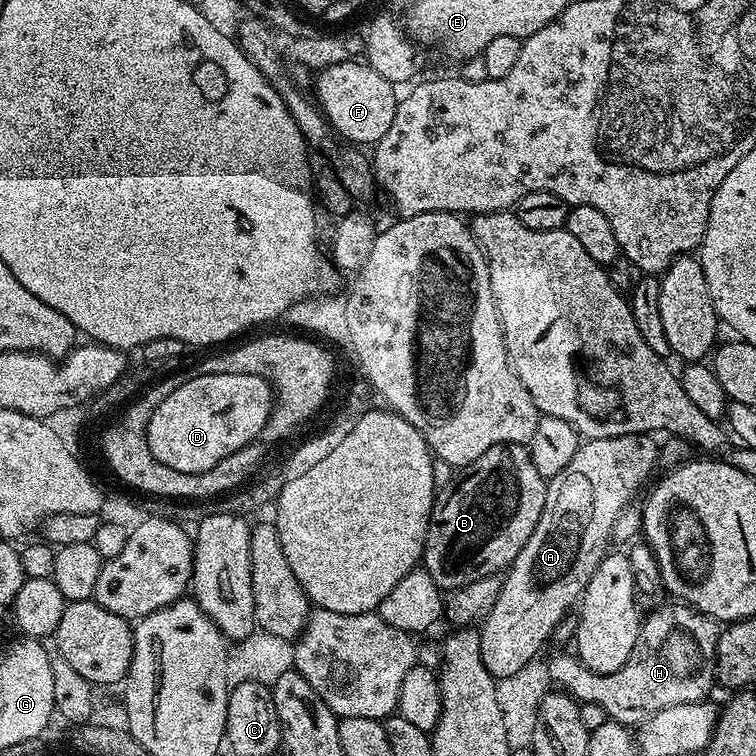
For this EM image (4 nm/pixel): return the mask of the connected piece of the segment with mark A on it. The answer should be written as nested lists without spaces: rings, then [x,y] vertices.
[[[648,434],[584,440],[570,466],[566,466],[562,474],[548,480],[542,518],[538,518],[534,534],[530,534],[526,546],[522,546],[518,558],[507,569],[498,602],[494,602],[494,610],[490,610],[490,614],[484,617],[479,629],[482,662],[497,680],[517,674],[527,663],[537,659],[544,643],[553,639],[556,628],[577,607],[594,570],[598,570],[609,551],[614,522],[618,522],[622,510],[633,503],[635,496],[632,495],[651,474],[652,467],[657,467],[658,444],[652,440],[655,439]]]

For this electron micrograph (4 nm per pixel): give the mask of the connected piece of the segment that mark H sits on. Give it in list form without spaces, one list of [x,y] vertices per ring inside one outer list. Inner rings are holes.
[[[672,602],[656,608],[643,617],[638,642],[634,642],[634,650],[630,650],[630,658],[626,658],[626,666],[622,666],[614,674],[598,674],[590,670],[580,661],[579,656],[556,656],[547,661],[549,678],[559,691],[568,693],[580,704],[594,704],[606,710],[609,720],[617,720],[625,726],[636,726],[648,719],[653,712],[666,706],[678,706],[686,702],[698,702],[707,697],[707,692],[714,688],[716,678],[716,647],[720,641],[717,621],[711,616],[703,616],[694,606],[684,602]]]

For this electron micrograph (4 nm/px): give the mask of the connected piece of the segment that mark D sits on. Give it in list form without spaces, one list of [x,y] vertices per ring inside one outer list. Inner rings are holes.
[[[205,374],[191,378],[184,386],[179,386],[174,394],[158,402],[158,410],[150,414],[148,423],[148,445],[150,454],[170,466],[170,470],[182,470],[182,474],[198,474],[210,470],[215,464],[253,443],[268,425],[273,416],[273,387],[262,377],[254,374]]]

